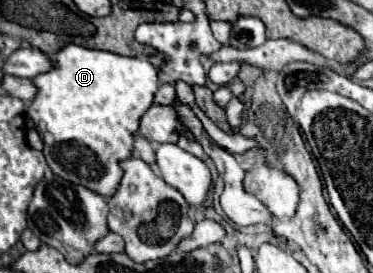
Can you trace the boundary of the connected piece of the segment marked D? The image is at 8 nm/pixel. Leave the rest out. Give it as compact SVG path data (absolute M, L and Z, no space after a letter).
M74 43L50 55L50 61L54 67L32 79L38 93L30 101L26 117L44 139L44 157L58 177L110 197L122 179L118 163L130 157L140 115L154 101L158 71L144 57L126 57Z

